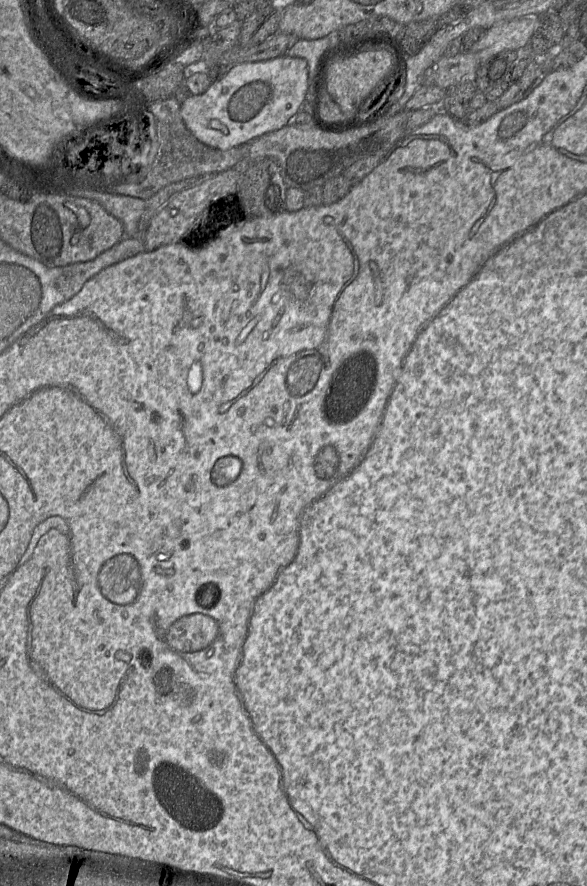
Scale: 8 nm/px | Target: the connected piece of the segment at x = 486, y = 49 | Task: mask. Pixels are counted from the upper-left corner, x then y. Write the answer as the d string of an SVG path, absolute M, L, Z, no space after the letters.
M529 15L496 24L467 51L474 54L483 65L504 51L519 50L530 44L541 22L540 15Z

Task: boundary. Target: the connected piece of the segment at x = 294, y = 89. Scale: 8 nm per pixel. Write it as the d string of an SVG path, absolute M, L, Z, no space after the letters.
M287 54L276 58L242 62L213 81L203 93L191 95L181 104L181 116L188 130L203 144L227 150L241 144L249 144L260 136L278 130L303 108L309 88L308 63L305 59Z

